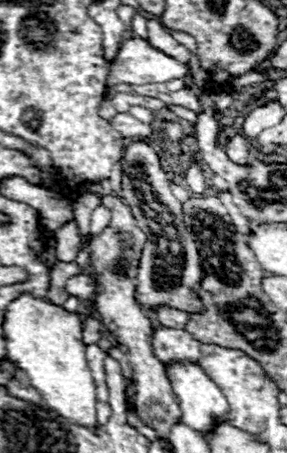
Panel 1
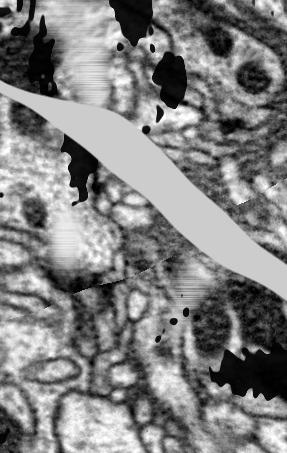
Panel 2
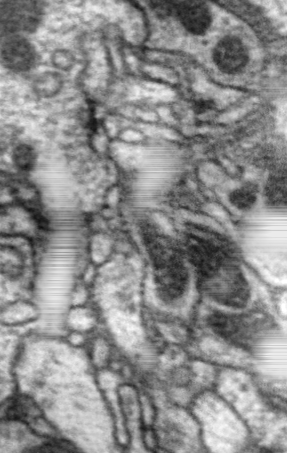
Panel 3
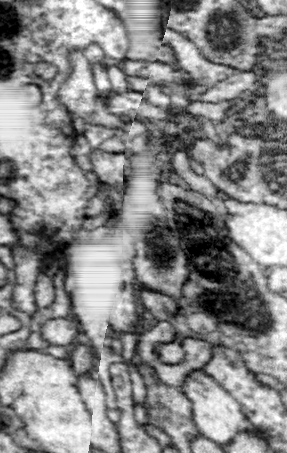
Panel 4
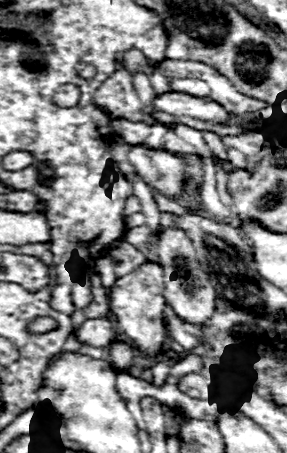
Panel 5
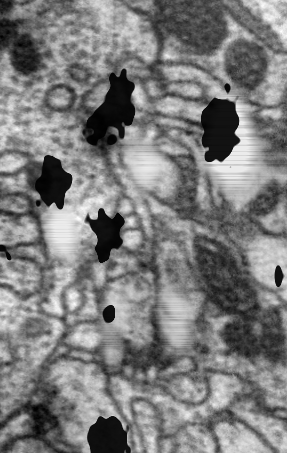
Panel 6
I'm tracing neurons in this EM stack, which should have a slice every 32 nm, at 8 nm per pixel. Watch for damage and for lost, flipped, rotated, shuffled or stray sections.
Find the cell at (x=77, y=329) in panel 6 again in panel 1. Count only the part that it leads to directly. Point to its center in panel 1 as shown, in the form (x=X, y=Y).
(x=84, y=287)

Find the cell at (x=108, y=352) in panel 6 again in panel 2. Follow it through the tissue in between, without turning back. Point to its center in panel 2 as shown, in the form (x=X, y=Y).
(x=144, y=411)

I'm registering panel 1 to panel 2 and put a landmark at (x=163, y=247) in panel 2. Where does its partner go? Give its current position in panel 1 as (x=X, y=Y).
(x=162, y=162)

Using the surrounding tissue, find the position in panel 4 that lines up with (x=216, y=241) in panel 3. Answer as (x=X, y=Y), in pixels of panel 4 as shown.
(x=207, y=219)

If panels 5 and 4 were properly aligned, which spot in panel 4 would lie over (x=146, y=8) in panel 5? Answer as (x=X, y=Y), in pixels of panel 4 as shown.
(x=107, y=9)

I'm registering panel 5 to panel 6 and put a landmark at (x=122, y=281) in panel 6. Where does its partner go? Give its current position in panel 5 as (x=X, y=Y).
(x=129, y=278)

